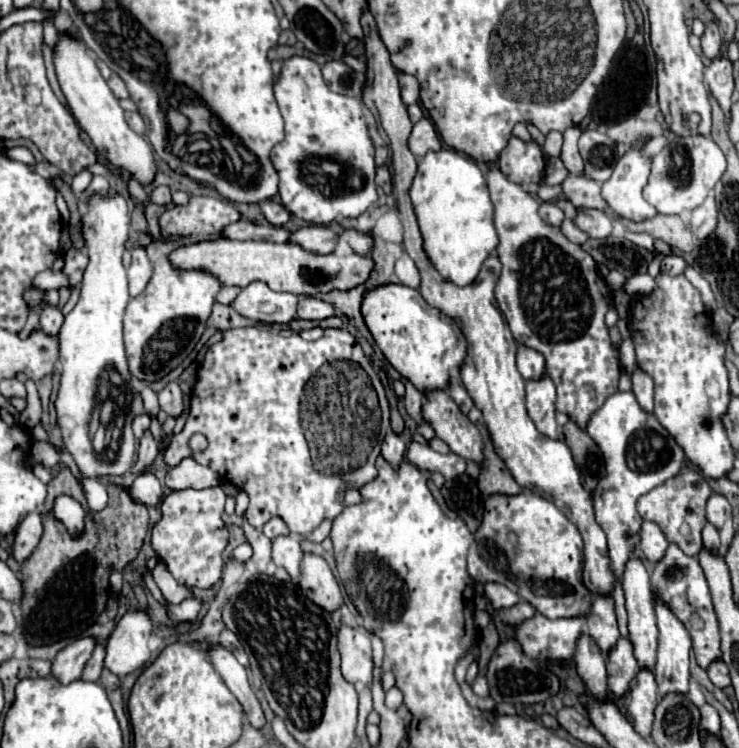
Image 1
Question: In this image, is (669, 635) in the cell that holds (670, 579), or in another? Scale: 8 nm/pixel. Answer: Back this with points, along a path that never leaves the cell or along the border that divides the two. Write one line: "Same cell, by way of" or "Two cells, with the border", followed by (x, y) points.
Two cells, with the border (654, 594), (658, 595), (662, 602), (665, 602), (670, 607), (676, 618), (684, 624), (686, 630), (690, 633), (692, 649)

